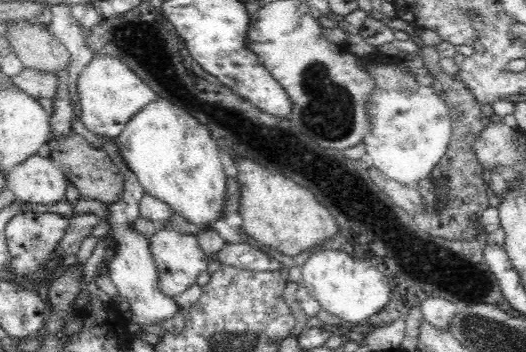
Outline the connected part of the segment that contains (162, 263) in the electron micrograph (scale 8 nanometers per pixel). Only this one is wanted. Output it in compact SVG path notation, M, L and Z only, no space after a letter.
M164 224L157 229L157 233L150 238L151 254L158 268L161 292L167 297L174 298L194 285L201 273L207 272L210 259L199 248L197 237L185 235Z

